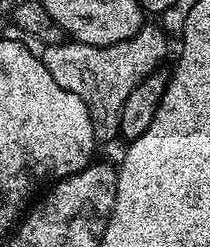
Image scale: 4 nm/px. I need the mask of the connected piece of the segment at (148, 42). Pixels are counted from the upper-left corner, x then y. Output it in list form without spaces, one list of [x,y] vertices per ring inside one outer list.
[[[145,25],[134,33],[134,37],[105,47],[75,41],[53,43],[46,49],[43,61],[46,69],[50,69],[50,77],[54,77],[62,89],[82,97],[97,140],[104,144],[119,136],[122,105],[126,105],[126,97],[130,97],[142,80],[163,64],[160,62],[168,55],[168,44],[170,39],[160,25]]]

